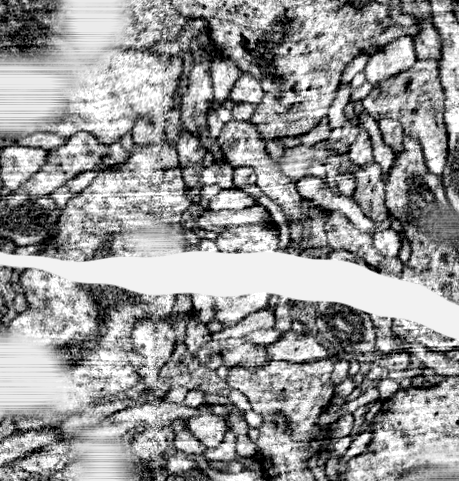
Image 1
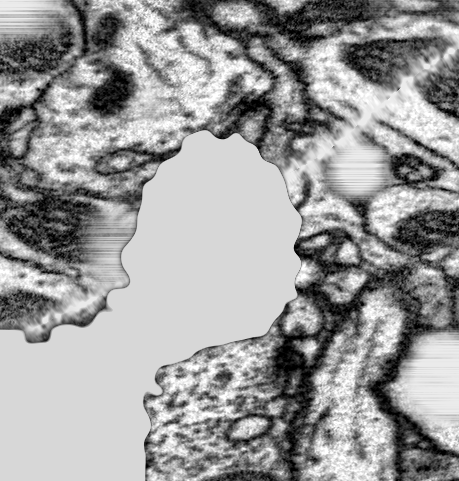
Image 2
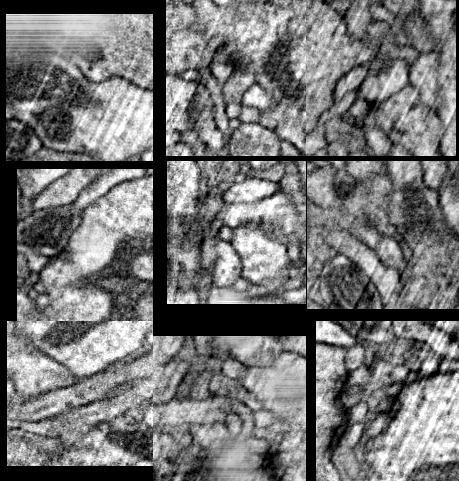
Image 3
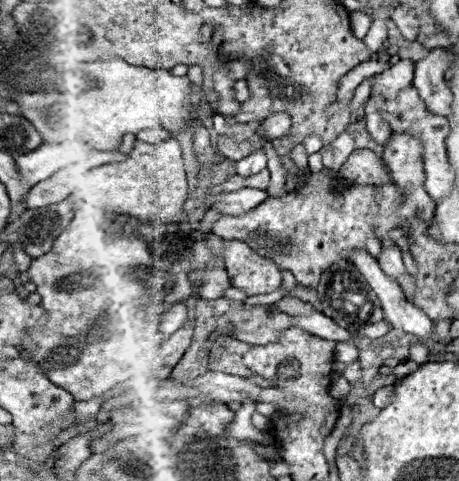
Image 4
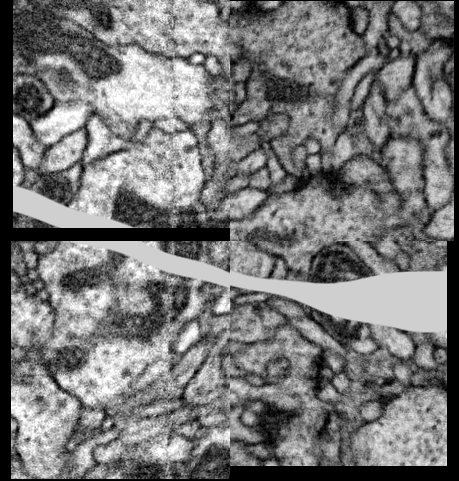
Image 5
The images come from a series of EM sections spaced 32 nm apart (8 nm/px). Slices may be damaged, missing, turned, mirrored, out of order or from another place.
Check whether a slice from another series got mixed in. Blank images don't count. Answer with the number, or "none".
2

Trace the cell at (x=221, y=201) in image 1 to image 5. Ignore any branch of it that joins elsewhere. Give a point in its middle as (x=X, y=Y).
(x=242, y=205)

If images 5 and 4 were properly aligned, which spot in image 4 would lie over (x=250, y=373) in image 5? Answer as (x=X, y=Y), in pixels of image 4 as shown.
(x=261, y=375)

